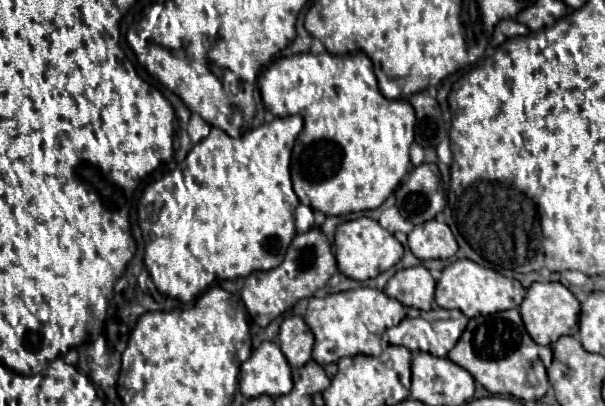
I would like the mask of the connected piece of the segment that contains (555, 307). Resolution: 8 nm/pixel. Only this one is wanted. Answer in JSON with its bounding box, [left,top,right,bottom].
[519,282,579,346]

